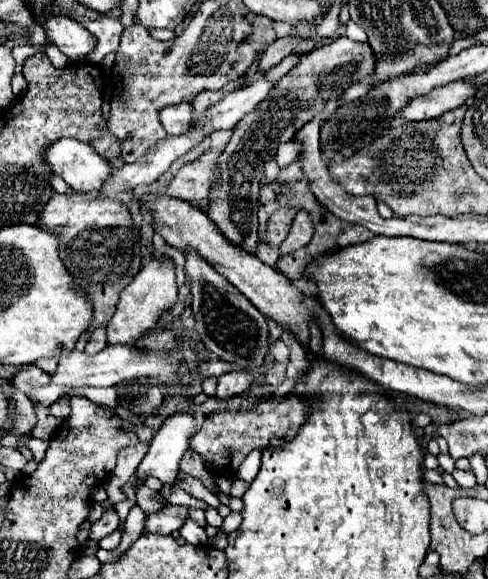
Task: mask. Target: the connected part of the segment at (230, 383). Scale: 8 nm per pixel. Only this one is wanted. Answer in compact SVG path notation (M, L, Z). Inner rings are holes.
M248 369L224 373L224 375L218 379L216 395L218 395L218 397L232 397L232 395L244 393L254 379L256 379L254 371L248 371Z

